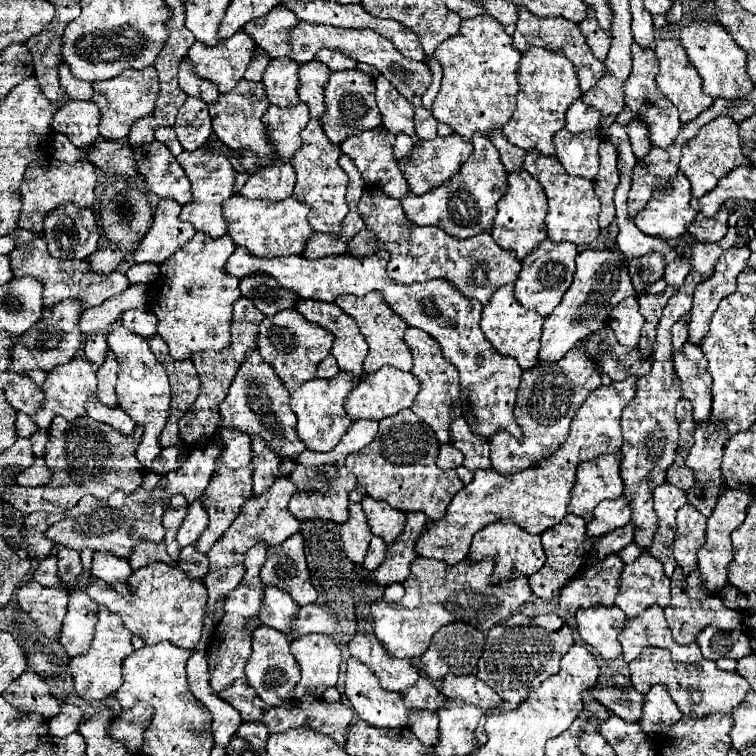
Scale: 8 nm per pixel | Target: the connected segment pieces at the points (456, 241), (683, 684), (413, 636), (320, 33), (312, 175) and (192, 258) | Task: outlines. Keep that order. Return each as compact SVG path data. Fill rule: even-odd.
M364 186L362 198L358 202L358 212L366 224L366 228L376 236L376 246L390 252L388 276L398 284L426 282L432 278L444 278L466 296L488 304L492 292L496 292L504 284L512 284L520 274L520 260L514 252L502 250L490 236L490 232L482 232L474 238L454 238L436 226L416 226L410 222L396 198L386 196L380 188Z
M652 646L644 648L640 656L628 664L628 670L630 670L634 688L640 688L642 694L646 694L650 686L654 684L664 684L682 714L692 714L692 712L698 716L706 716L710 712L730 714L750 690L750 684L746 682L746 678L738 676L736 672L718 670L712 660L702 658L696 664L680 664L680 662L674 662L670 658L670 652L666 652L664 648L652 648Z
M418 556L418 560L412 562L412 572L404 582L404 598L400 602L384 602L384 598L374 600L370 604L372 626L364 628L362 620L356 618L356 628L362 634L376 636L392 658L422 656L432 640L432 634L454 620L468 622L480 630L492 628L510 618L512 612L518 606L526 604L532 596L528 588L528 578L510 580L502 584L502 588L490 588L492 570L494 564L490 564L490 560L482 560L482 564L466 564L464 560L462 564L448 566L440 560Z
M298 22L292 30L290 30L290 58L298 64L310 62L318 50L322 48L330 48L330 50L338 50L344 56L356 60L356 62L364 62L364 64L372 64L378 68L380 74L384 74L394 88L414 104L414 128L420 140L434 140L436 138L436 120L432 116L430 110L424 108L422 104L422 96L428 90L430 82L432 82L432 72L424 62L416 62L410 58L404 58L398 48L394 48L394 44L386 38L382 38L380 34L376 34L374 30L350 30L350 28L334 28L334 26L322 26L322 24L310 24L310 22Z
M310 118L308 126L300 132L300 136L302 136L302 148L290 160L298 178L292 196L312 208L308 214L308 222L314 232L330 232L334 236L340 236L342 220L348 214L348 204L344 200L348 176L338 166L340 148L334 148L334 144L330 144L318 118Z
M196 232L188 244L160 264L160 276L150 288L148 302L158 318L158 334L168 344L174 360L190 358L198 350L222 350L230 344L232 304L240 298L240 288L238 280L226 276L222 268L234 248L228 234L214 240Z

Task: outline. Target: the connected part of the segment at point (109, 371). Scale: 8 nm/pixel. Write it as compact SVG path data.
M110 350L106 354L106 360L102 364L102 368L98 366L96 370L96 378L98 378L98 398L108 404L108 406L118 406L116 402L116 392L114 392L114 384L116 384L116 372L118 372L118 362L114 352Z

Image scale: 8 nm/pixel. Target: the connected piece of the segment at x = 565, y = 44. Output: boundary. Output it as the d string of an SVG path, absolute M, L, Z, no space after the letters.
M520 8L518 14L520 14L520 18L518 18L518 24L516 24L516 32L512 36L514 48L524 52L530 46L540 46L540 48L558 52L558 54L562 54L562 56L572 60L576 76L580 80L580 90L582 92L586 92L586 90L596 86L596 82L604 76L604 64L592 54L590 46L586 44L586 36L578 28L578 24L574 24L574 22L566 20L566 18L540 18L540 16L534 16L532 12L528 12L526 8Z

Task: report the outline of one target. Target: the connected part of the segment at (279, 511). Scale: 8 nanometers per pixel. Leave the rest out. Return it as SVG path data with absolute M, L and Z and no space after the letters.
M290 478L274 480L274 484L270 486L270 490L266 494L252 496L250 500L246 500L242 504L238 518L222 534L222 540L218 540L218 544L214 544L214 548L208 552L210 572L206 574L204 586L208 590L208 614L210 614L210 618L214 618L214 604L240 584L240 580L244 576L246 550L250 550L254 544L258 544L260 541L265 541L268 547L282 544L284 540L288 540L292 534L296 534L300 530L300 522L288 510L288 502L290 502L294 492L296 492L296 486L292 484Z

